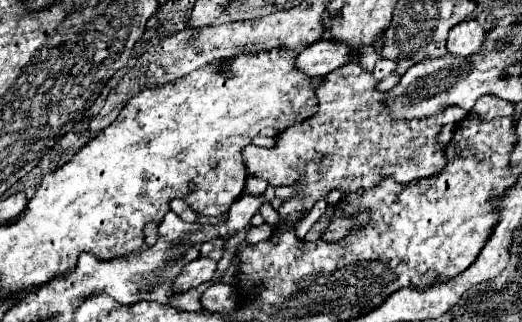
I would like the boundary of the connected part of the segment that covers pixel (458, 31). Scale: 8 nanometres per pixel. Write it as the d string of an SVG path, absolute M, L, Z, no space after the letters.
M476 19L460 21L448 37L448 53L456 57L470 57L482 49L486 39L486 31L480 27Z

